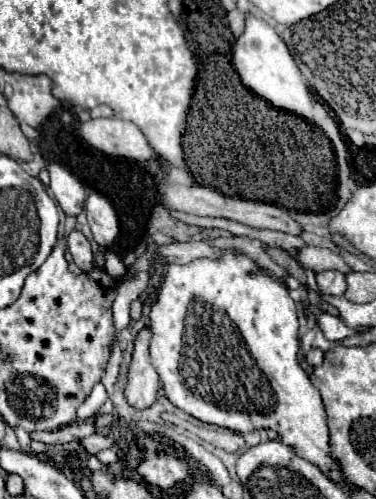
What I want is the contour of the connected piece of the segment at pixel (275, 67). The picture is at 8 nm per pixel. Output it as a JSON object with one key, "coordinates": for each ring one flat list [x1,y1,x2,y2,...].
{"coordinates":[[246,16,246,30,236,40,236,46,232,50,232,62,234,62,234,68,236,68,242,84,248,90,252,90,260,98,268,100,274,108,282,108,286,112,292,112,292,114,308,120,310,124,316,124,316,128,324,128,324,132,328,132,328,138,332,140,334,148,344,148,344,138,342,138,342,132,340,132,336,120,328,114,328,110,322,102,314,100,314,94,306,86,304,76,298,70,296,62,292,60,284,40,274,32,272,26,268,26,260,18]]}

